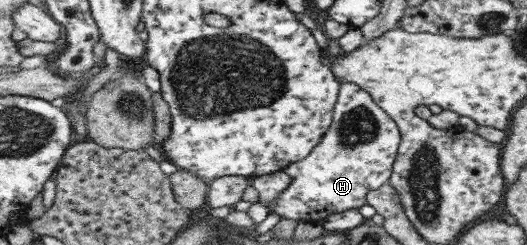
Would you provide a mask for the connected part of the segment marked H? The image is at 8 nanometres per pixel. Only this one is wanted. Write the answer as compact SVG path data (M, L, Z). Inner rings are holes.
M342 82L340 102L335 110L335 121L331 129L310 157L285 169L293 179L292 184L280 194L271 210L284 219L293 218L322 224L332 214L359 209L367 203L367 194L371 190L384 187L390 181L390 172L394 172L392 164L395 164L396 152L399 152L398 144L401 144L400 133L391 115L375 102L368 91L355 82Z

